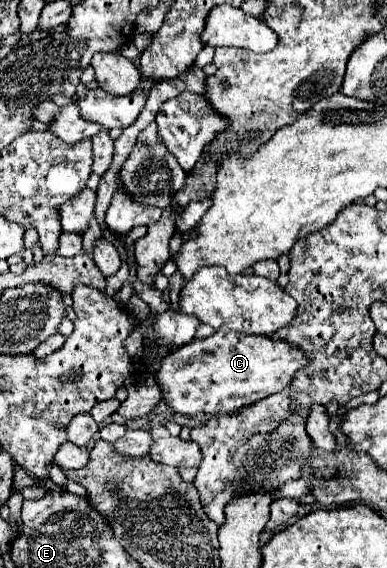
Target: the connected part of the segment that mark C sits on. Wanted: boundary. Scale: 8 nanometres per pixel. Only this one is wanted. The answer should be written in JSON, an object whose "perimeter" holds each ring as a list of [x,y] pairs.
{"perimeter":[[[220,328],[208,338],[194,338],[186,346],[172,350],[156,370],[156,384],[168,408],[172,408],[178,414],[188,414],[188,416],[226,414],[226,412],[236,412],[242,406],[248,406],[252,402],[258,402],[274,392],[280,392],[292,380],[296,370],[300,370],[306,364],[308,364],[308,358],[298,348],[286,342],[272,340],[268,336],[254,336],[254,334],[246,336],[246,334]]]}

